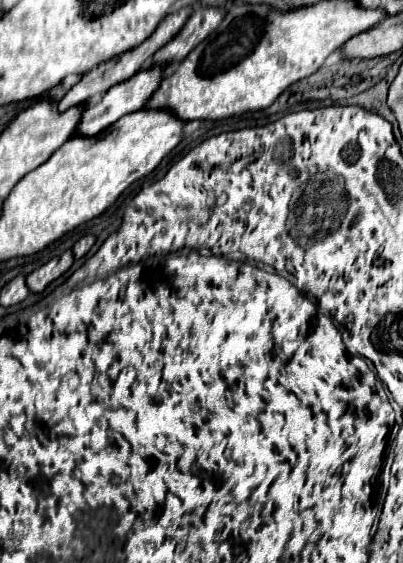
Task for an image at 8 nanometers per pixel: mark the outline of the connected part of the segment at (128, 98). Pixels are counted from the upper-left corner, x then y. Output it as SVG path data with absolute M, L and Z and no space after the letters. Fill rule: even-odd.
M151 67L151 69L143 69L141 73L133 75L133 79L129 79L129 83L119 83L117 87L111 87L103 99L87 105L81 113L79 125L75 129L75 137L91 137L91 135L99 135L101 131L105 131L107 127L111 127L117 119L121 119L123 115L129 115L133 111L139 111L145 107L145 103L149 101L151 91L157 89L157 85L161 83L163 77L163 67Z

